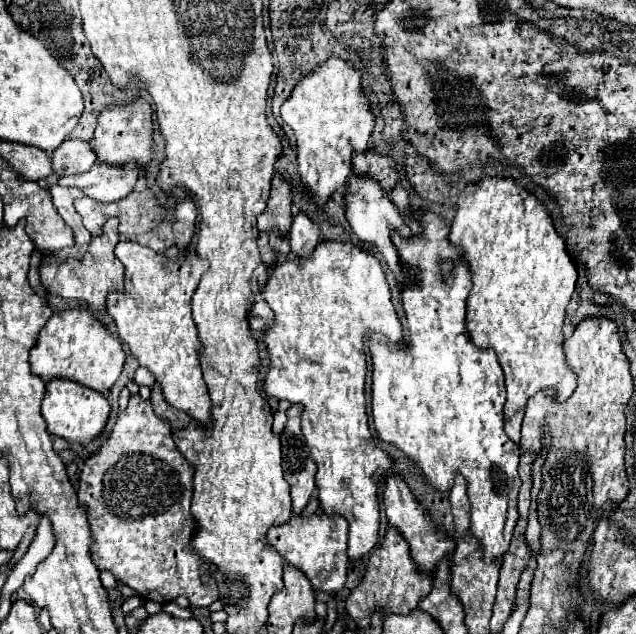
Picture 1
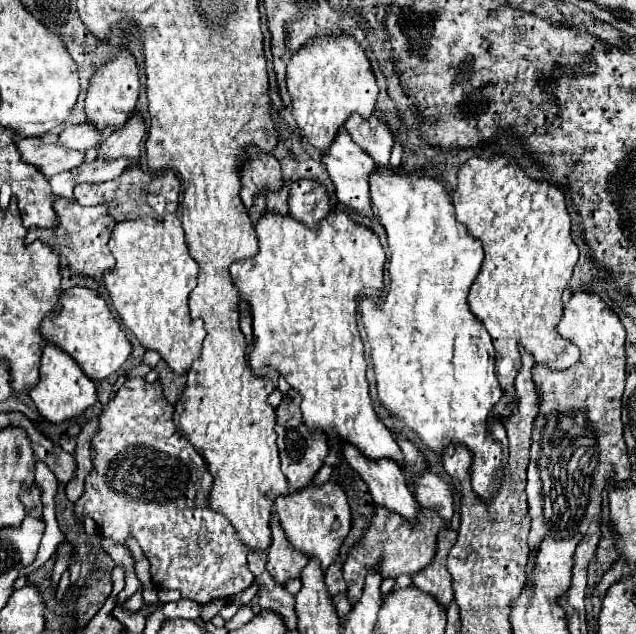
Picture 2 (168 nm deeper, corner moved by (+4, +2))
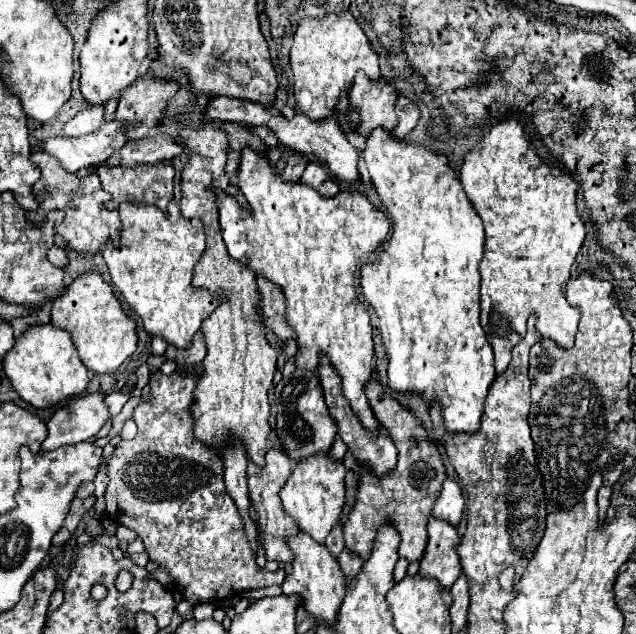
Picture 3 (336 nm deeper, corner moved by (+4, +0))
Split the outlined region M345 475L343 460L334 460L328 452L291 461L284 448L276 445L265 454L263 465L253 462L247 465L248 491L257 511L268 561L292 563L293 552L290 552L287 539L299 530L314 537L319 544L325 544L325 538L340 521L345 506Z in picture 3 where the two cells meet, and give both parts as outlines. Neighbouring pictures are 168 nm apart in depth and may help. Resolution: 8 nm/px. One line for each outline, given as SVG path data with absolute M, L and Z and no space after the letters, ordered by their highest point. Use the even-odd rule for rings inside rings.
M274 446L265 454L265 463L261 466L250 462L247 465L247 484L250 500L255 506L259 519L259 530L263 539L265 557L276 562L292 563L293 552L290 552L287 539L298 533L299 529L294 519L287 515L286 509L280 499L280 490L284 487L285 480L290 477L295 461L291 461L284 448Z
M328 452L317 453L295 461L290 477L280 490L280 499L287 515L295 520L299 530L314 537L319 544L340 521L340 513L345 506L345 475L343 460L334 460Z

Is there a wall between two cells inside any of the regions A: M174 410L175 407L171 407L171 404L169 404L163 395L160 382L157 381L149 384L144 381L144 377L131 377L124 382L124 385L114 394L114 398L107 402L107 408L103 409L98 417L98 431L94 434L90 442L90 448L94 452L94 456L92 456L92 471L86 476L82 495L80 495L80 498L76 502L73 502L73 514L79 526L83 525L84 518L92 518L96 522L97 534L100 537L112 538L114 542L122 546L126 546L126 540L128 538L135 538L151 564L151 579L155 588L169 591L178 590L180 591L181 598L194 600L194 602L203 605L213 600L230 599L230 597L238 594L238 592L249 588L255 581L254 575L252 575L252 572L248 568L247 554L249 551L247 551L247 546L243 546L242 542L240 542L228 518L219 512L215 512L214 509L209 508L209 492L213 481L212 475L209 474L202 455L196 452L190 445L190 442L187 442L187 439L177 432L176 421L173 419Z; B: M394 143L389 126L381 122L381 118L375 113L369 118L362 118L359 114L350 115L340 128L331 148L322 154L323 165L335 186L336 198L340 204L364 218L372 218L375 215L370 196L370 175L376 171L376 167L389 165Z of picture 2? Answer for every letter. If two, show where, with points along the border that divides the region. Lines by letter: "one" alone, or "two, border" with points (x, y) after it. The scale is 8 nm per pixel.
A: one
B: two, border (343, 127), (360, 147), (377, 166)

